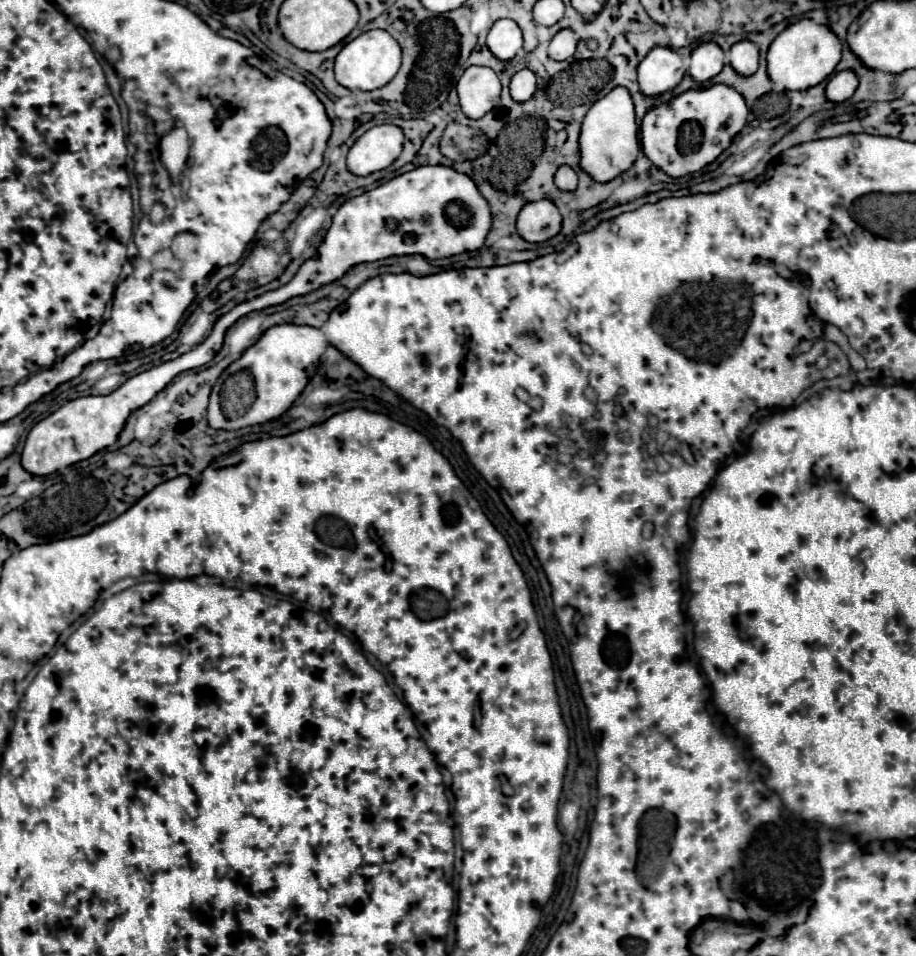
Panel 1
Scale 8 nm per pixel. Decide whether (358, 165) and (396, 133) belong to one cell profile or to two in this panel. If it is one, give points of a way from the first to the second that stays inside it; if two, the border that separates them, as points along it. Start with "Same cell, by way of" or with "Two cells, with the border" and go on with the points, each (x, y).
Same cell, by way of (360, 157)

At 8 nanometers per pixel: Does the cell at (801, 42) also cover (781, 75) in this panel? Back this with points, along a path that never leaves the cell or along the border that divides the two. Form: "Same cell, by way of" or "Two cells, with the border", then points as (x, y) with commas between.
Same cell, by way of (789, 56)

